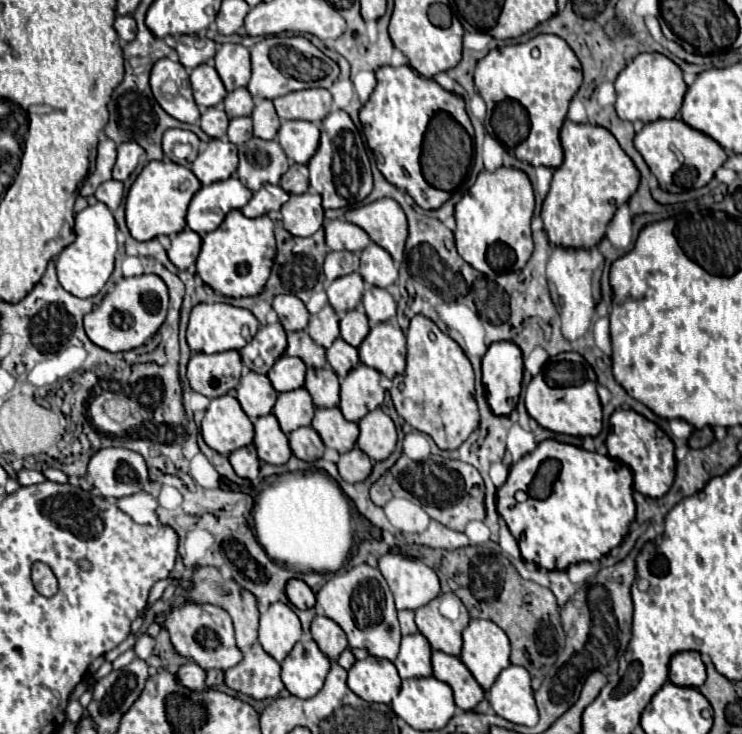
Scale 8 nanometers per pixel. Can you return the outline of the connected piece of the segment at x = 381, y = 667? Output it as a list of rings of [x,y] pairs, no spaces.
[[[368,656],[366,660],[358,660],[348,670],[348,686],[362,700],[390,704],[392,698],[400,692],[402,680],[390,660]]]

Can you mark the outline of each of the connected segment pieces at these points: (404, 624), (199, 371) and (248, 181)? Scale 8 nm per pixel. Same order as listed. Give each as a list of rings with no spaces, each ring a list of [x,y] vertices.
[[[400,610],[398,612],[398,620],[400,620],[400,628],[402,628],[404,636],[418,632],[418,626],[414,622],[414,612],[412,610]]]
[[[236,350],[204,354],[198,352],[188,362],[188,380],[194,392],[218,398],[234,392],[240,382],[242,360]]]
[[[250,138],[238,148],[238,154],[238,178],[252,192],[258,192],[266,182],[278,184],[288,170],[288,158],[276,140]]]

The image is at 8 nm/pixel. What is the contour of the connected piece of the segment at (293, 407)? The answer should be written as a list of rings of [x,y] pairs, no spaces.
[[[306,388],[282,392],[272,408],[274,416],[280,422],[282,432],[286,432],[286,434],[290,434],[292,430],[296,430],[300,426],[310,426],[314,410],[316,410],[314,402]]]

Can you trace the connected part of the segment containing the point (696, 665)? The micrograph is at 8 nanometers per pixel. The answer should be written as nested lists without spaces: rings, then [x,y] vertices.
[[[678,652],[670,660],[670,682],[678,686],[698,688],[706,680],[706,668],[698,652]]]

